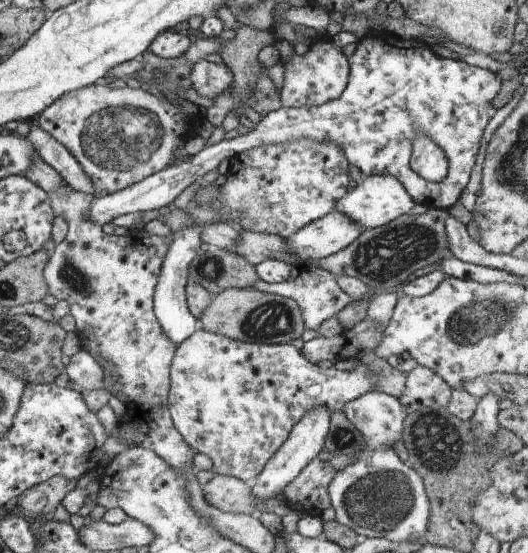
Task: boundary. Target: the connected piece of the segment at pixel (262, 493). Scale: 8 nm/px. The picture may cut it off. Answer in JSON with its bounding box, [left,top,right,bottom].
[253,406,332,500]

